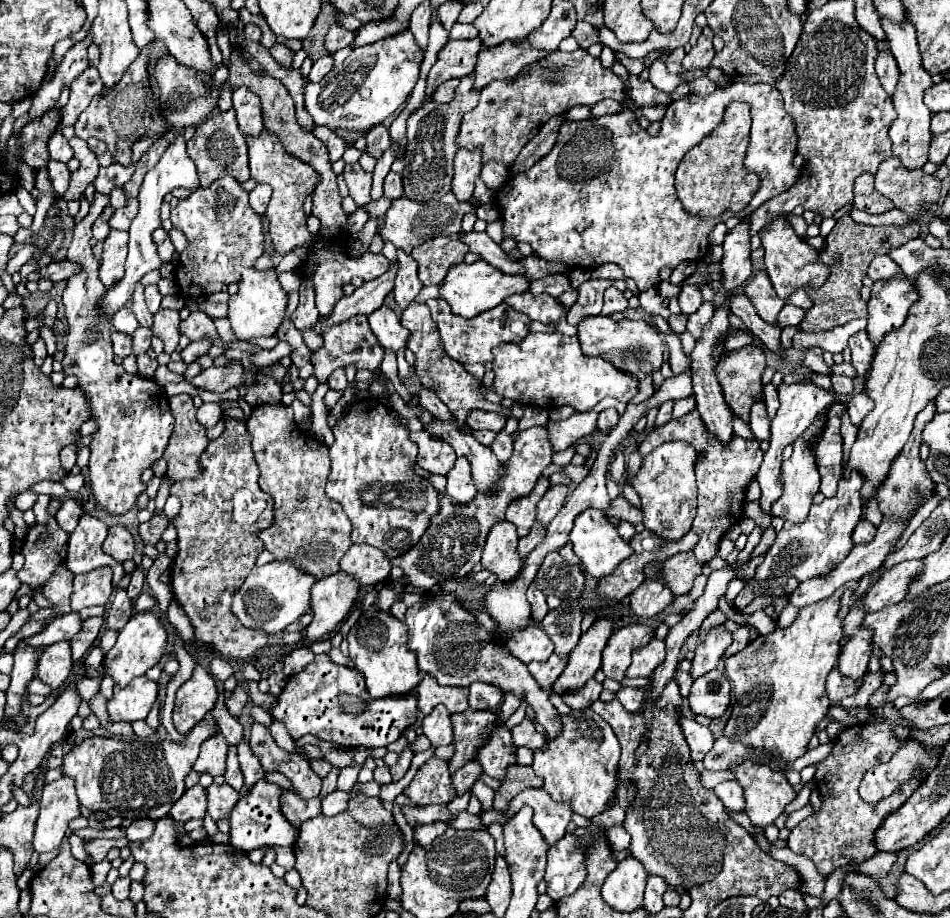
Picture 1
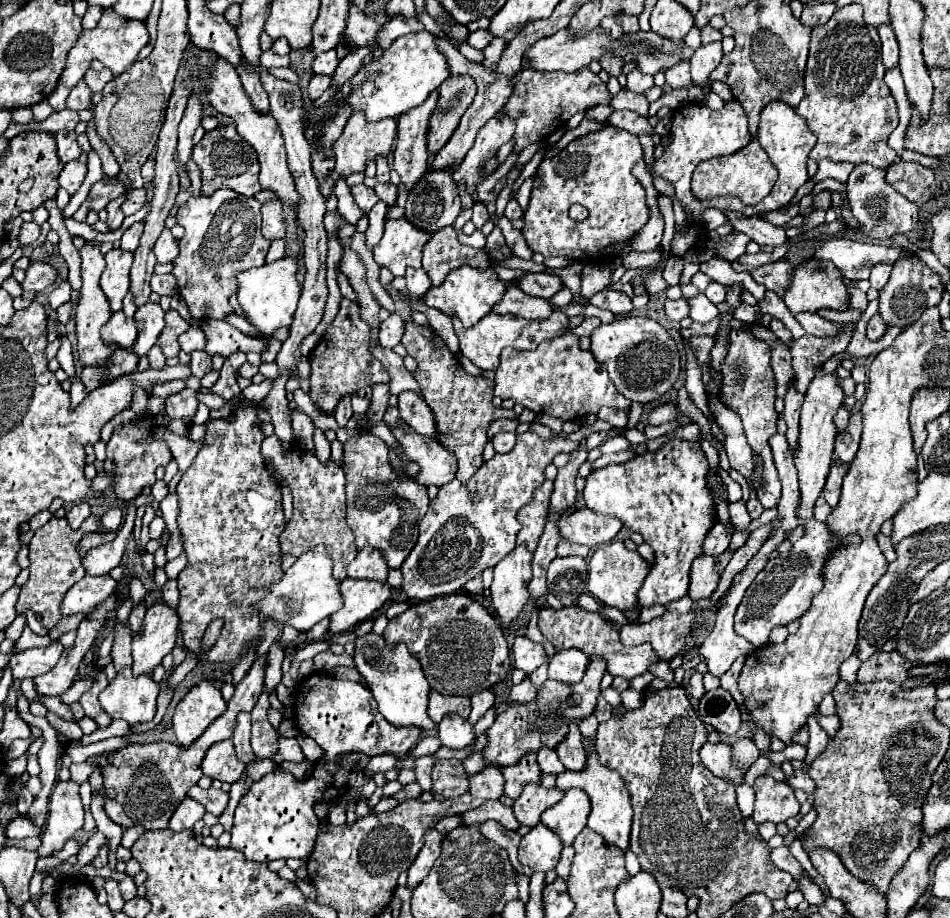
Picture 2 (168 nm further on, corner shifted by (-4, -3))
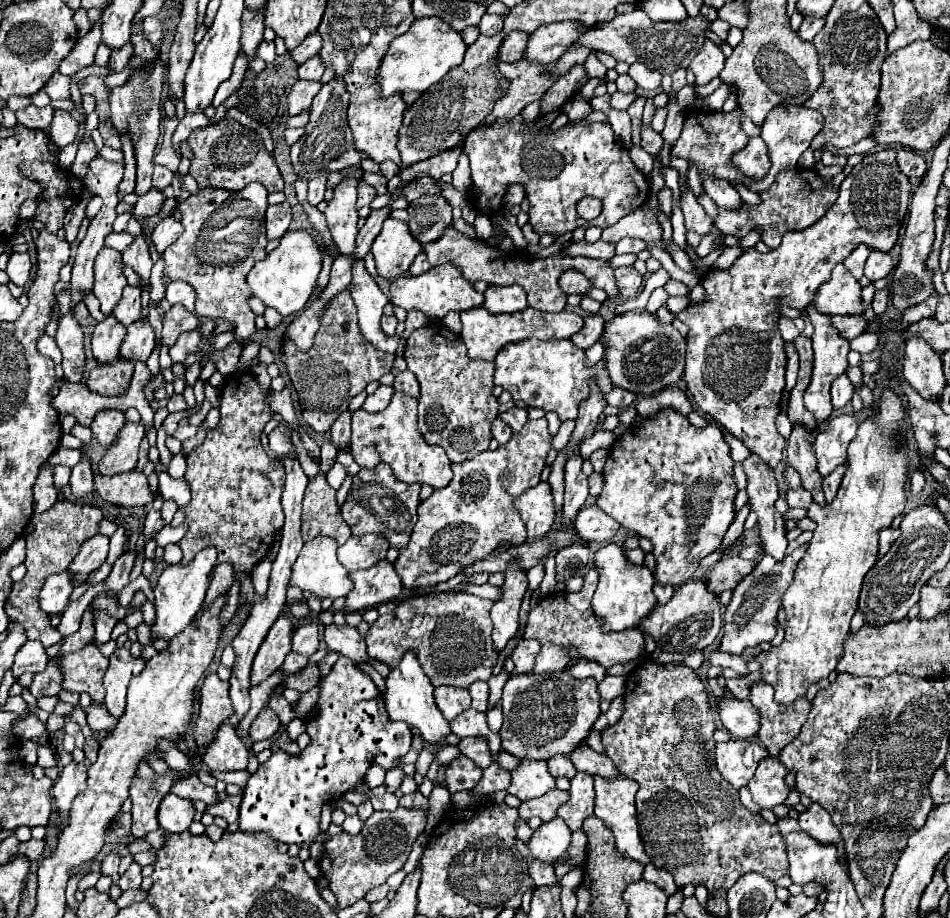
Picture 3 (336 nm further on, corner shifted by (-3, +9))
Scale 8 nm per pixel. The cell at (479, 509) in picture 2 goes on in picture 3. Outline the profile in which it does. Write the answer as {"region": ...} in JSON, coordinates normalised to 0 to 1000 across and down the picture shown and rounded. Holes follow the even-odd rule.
{"region":[[[575,456],[566,459],[554,459],[547,472],[539,474],[539,478],[533,485],[526,485],[522,491],[509,491],[497,500],[491,500],[486,504],[476,507],[476,524],[472,531],[457,535],[448,546],[440,550],[440,568],[436,574],[436,581],[427,596],[421,598],[421,605],[417,609],[417,622],[423,631],[423,637],[427,642],[448,642],[459,639],[461,635],[472,633],[480,624],[484,624],[488,618],[497,615],[501,609],[512,607],[518,602],[526,592],[539,592],[547,594],[554,589],[554,574],[547,565],[547,557],[541,550],[541,544],[549,539],[554,533],[568,526],[568,515],[573,511],[575,496],[579,491],[581,476],[577,472]]]}

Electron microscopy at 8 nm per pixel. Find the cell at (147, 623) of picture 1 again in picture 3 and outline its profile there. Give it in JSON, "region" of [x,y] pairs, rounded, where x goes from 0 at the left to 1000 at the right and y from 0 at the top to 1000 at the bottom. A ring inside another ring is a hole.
{"region":[[[217,596],[213,600],[206,602],[206,607],[202,609],[202,613],[198,615],[179,615],[173,620],[173,624],[166,631],[166,637],[162,642],[164,648],[164,679],[160,683],[160,694],[166,696],[175,696],[179,698],[181,692],[187,692],[198,679],[202,679],[202,674],[206,672],[206,668],[211,666],[213,657],[215,657],[215,648],[219,644],[221,637],[221,624],[227,615],[227,596]]]}

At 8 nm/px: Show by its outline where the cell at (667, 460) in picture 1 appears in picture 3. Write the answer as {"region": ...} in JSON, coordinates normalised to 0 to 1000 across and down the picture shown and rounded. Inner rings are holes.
{"region":[[[701,443],[686,456],[657,469],[642,489],[636,507],[636,533],[627,550],[646,563],[657,576],[669,578],[674,585],[682,585],[688,594],[691,626],[688,631],[697,637],[718,637],[733,622],[739,607],[752,602],[768,570],[773,568],[775,554],[775,526],[773,526],[773,502],[768,498],[768,485],[762,480],[762,472],[754,461],[741,467],[726,463],[724,454]],[[726,570],[737,570],[735,578],[726,576]]]}

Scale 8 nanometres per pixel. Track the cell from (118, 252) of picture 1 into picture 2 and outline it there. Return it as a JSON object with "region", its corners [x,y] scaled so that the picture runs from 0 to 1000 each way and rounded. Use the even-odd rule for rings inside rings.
{"region":[[[117,271],[111,278],[113,291],[106,300],[106,315],[111,317],[117,339],[127,337],[127,328],[136,317],[136,293],[140,286],[140,276],[127,273],[127,271]]]}

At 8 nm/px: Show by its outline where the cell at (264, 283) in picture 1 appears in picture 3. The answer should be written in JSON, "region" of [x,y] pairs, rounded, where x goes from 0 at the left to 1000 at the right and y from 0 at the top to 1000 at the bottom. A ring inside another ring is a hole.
{"region":[[[303,252],[295,267],[261,297],[261,310],[267,324],[276,326],[280,334],[288,334],[297,345],[309,343],[324,330],[326,321],[335,313],[335,300],[339,293],[339,271],[324,252]]]}

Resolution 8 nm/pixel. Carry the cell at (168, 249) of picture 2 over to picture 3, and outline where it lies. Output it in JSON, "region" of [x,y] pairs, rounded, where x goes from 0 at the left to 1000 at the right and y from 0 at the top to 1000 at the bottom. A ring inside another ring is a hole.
{"region":[[[181,234],[175,236],[175,239],[171,239],[171,241],[164,245],[162,254],[160,254],[160,263],[162,263],[164,273],[166,273],[166,276],[173,276],[173,271],[175,271],[181,263],[185,263],[192,254],[194,254],[192,243],[185,241]]]}

